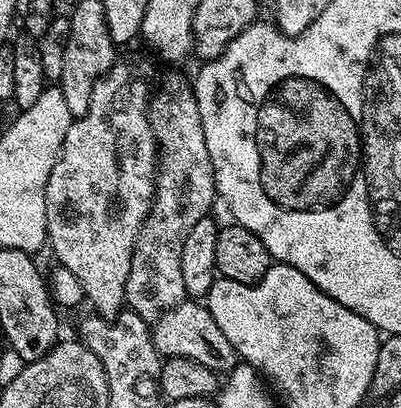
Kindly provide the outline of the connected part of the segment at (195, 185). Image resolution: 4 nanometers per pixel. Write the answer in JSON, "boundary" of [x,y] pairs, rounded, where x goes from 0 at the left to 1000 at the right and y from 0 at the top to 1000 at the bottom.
{"boundary":[[[429,184],[411,199],[419,243],[382,240],[369,255],[369,294],[389,338],[394,363],[394,417],[389,424],[389,478],[379,488],[379,510],[359,537],[359,556],[334,600],[334,620],[324,640],[324,679],[314,679],[314,718],[309,738],[317,760],[344,777],[387,787],[404,767],[434,757],[434,748],[461,740],[464,725],[454,699],[454,591],[464,591],[464,571],[484,561],[484,549],[504,542],[521,525],[529,495],[541,495],[534,412],[524,395],[524,375],[514,365],[514,336],[504,316],[504,287],[494,277],[494,257],[481,216],[459,194]]]}

